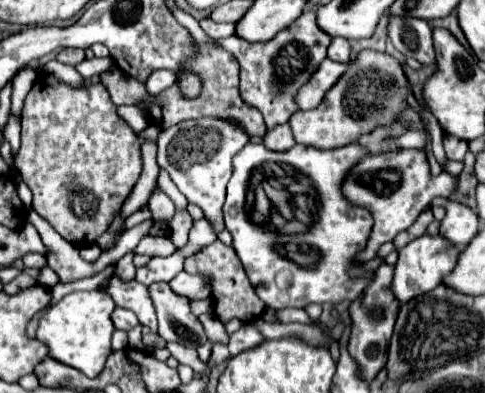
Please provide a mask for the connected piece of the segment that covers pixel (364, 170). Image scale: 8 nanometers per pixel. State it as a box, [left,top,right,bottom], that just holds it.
[343,150,455,262]

